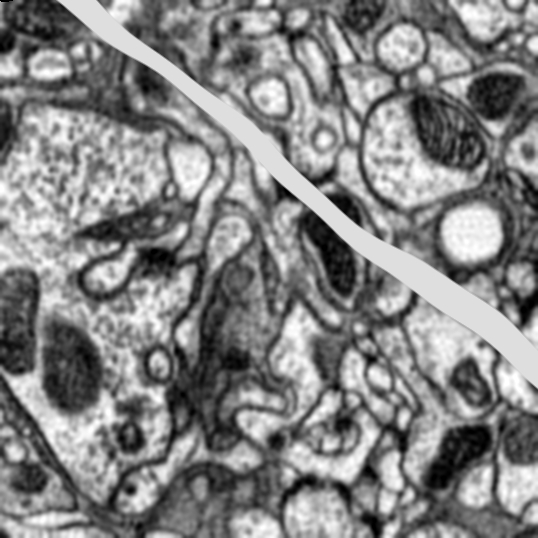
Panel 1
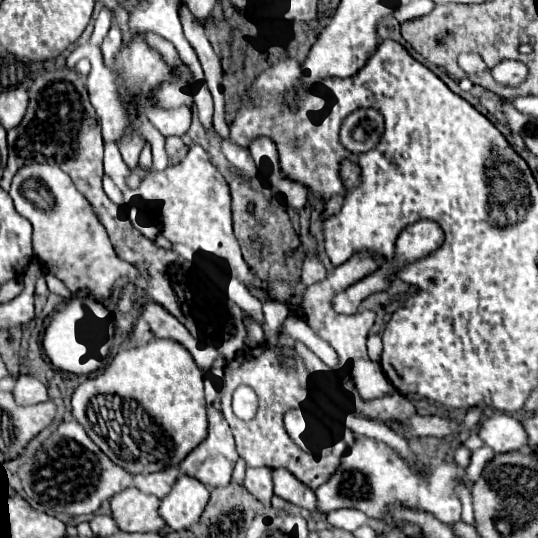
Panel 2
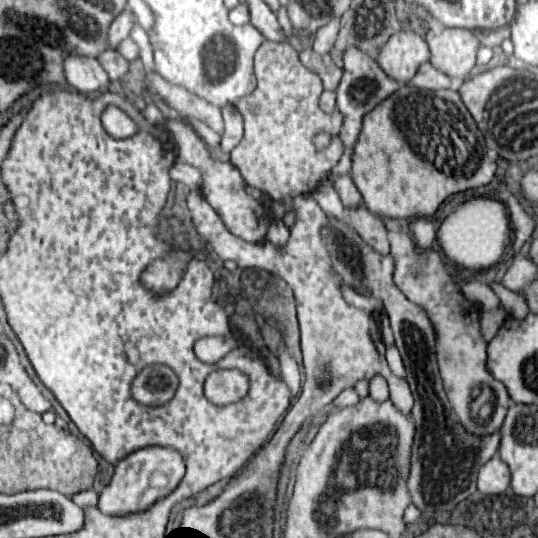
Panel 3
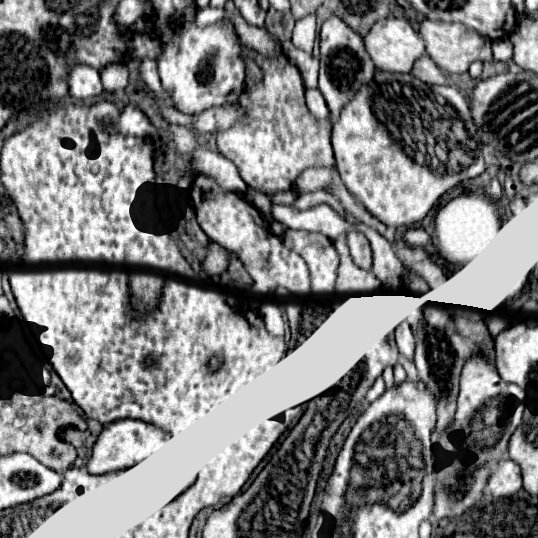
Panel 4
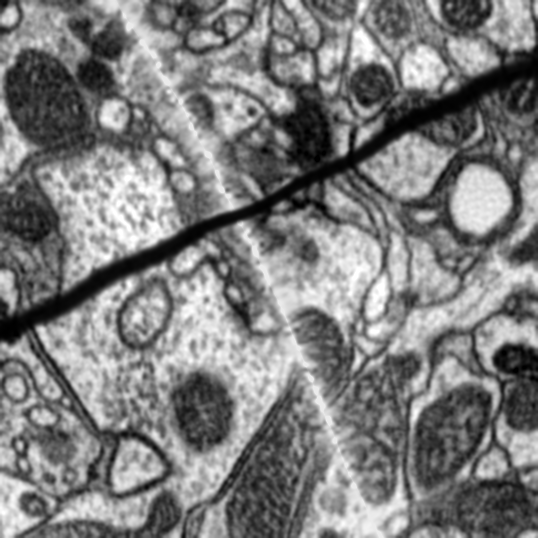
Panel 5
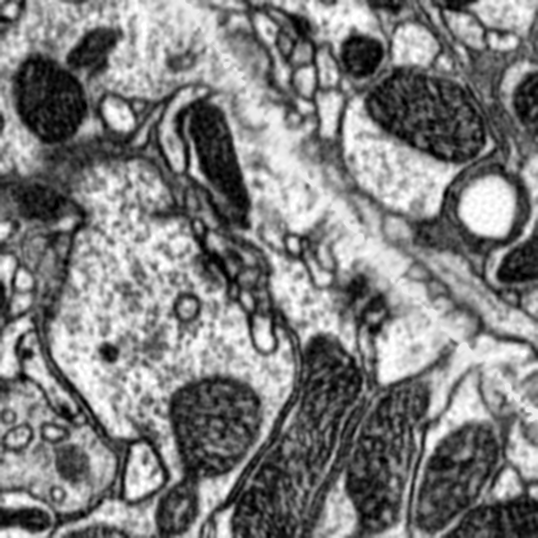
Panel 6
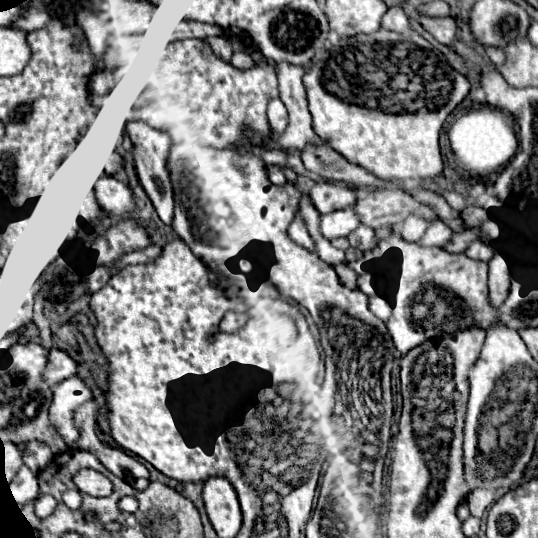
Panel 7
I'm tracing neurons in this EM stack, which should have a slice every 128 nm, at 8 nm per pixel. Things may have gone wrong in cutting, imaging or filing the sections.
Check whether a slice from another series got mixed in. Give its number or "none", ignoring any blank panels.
none

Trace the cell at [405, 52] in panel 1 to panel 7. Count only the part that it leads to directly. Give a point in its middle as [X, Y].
[352, 11]

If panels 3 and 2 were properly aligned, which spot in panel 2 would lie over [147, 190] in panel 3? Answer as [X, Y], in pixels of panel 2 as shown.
[404, 323]

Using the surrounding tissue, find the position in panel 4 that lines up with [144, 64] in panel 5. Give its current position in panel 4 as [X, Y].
[119, 43]

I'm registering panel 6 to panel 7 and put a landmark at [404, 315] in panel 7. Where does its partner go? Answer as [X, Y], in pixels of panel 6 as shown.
[383, 360]

